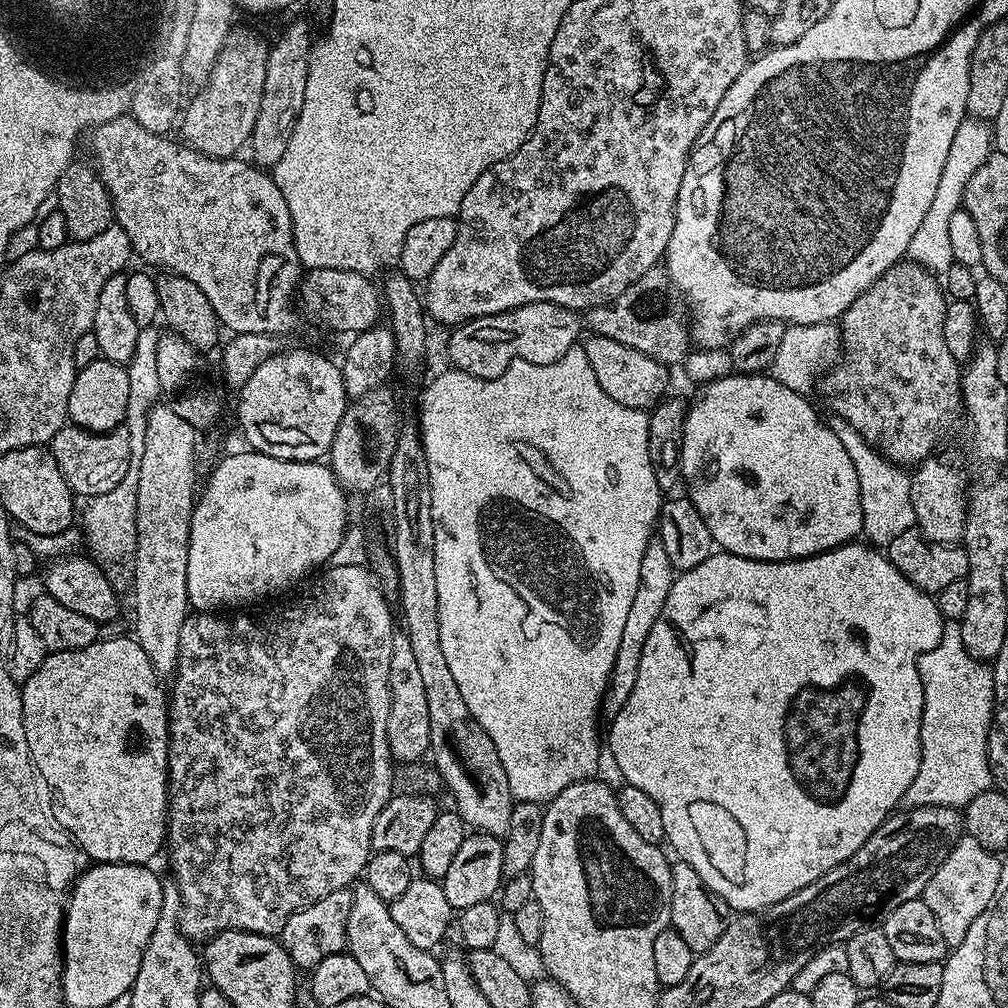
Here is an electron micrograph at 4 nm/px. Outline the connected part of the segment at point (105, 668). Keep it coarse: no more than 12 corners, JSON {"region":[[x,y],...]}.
{"region":[[131,635],[20,688],[32,763],[89,861],[168,835],[168,703]]}

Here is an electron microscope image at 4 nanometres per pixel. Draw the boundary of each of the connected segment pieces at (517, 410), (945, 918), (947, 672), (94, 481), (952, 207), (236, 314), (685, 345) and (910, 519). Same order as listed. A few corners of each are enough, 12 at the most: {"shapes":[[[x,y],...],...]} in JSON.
{"shapes":[[[586,359],[420,396],[438,638],[516,802],[597,775],[662,489]],[[961,835],[924,888],[949,949],[998,890],[997,853]],[[959,623],[920,653],[920,765],[902,804],[992,787],[991,667]],[[65,426],[50,451],[80,498],[106,494],[130,466],[124,430]],[[965,118],[907,257],[942,274],[955,263],[950,216],[994,151],[989,121]],[[125,114],[91,129],[137,257],[232,334],[296,324],[302,265],[265,169]],[[646,270],[587,309],[591,335],[665,366],[690,351],[689,313],[667,271]],[[845,420],[831,425],[858,474],[869,545],[916,523],[912,477]]]}

